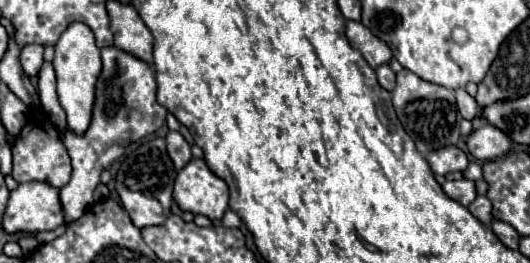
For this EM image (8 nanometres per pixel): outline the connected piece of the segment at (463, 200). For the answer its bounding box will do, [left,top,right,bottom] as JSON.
[443,179,477,205]

